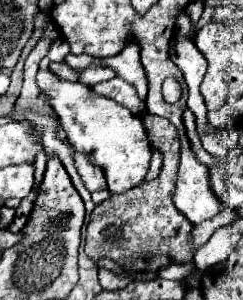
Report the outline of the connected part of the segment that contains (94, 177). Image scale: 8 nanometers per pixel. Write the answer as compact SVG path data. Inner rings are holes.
M74 154L74 158L76 158L78 172L80 172L86 188L88 188L91 193L96 192L96 190L107 189L106 179L98 166L92 166L92 164L88 162L88 158L82 158L82 154Z

